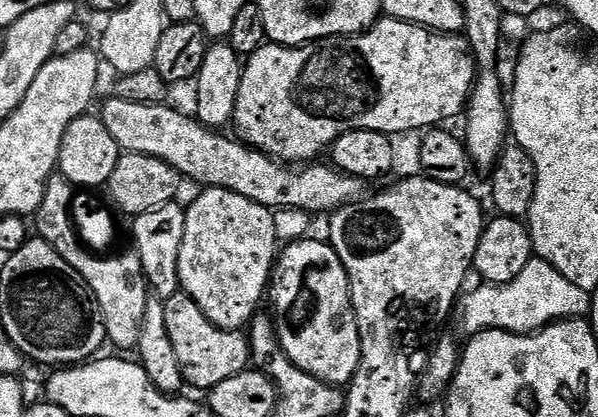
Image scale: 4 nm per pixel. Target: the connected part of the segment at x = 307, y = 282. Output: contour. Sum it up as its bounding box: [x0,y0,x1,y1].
[267,237,361,385]

